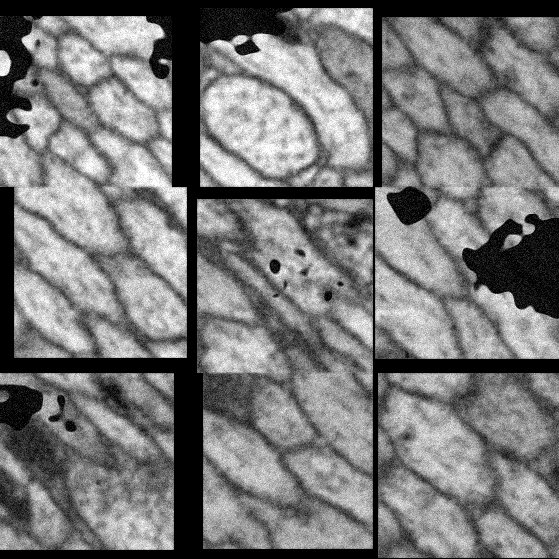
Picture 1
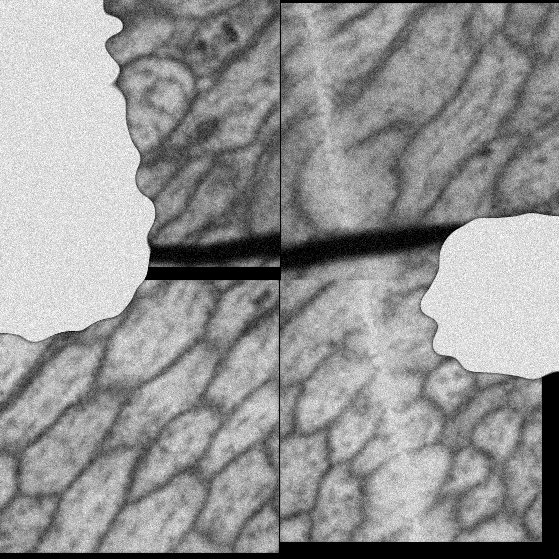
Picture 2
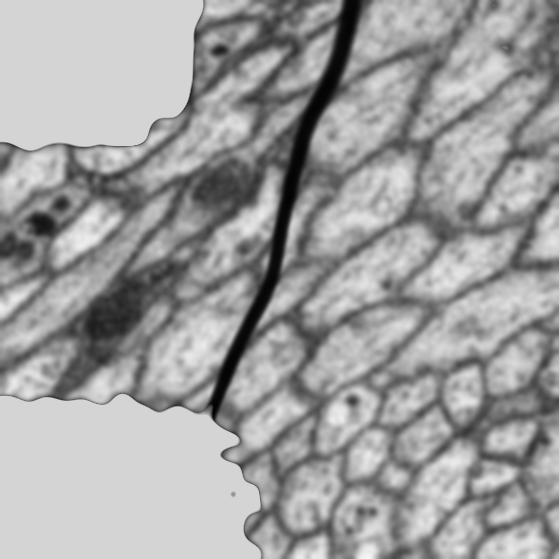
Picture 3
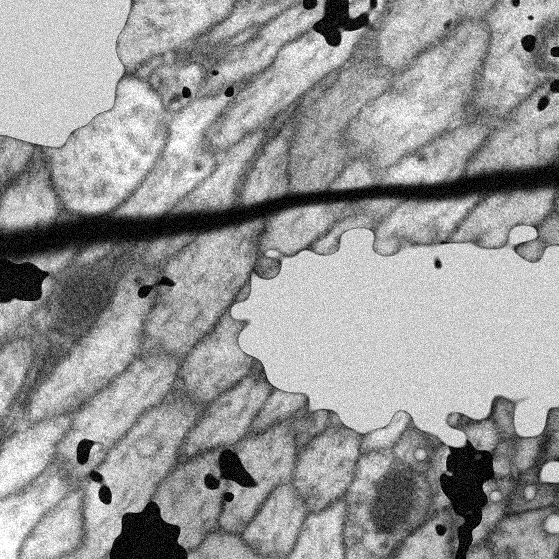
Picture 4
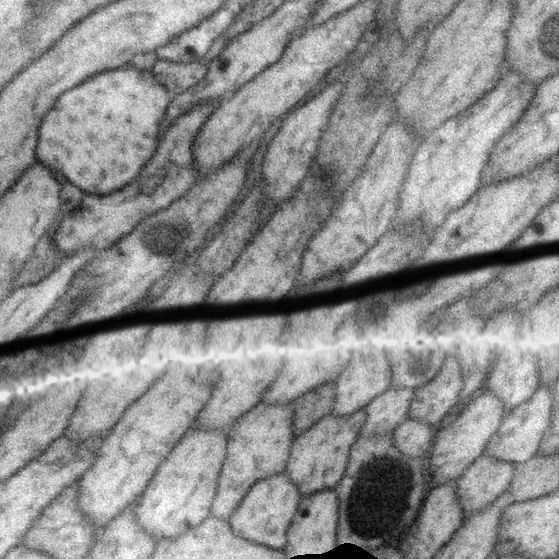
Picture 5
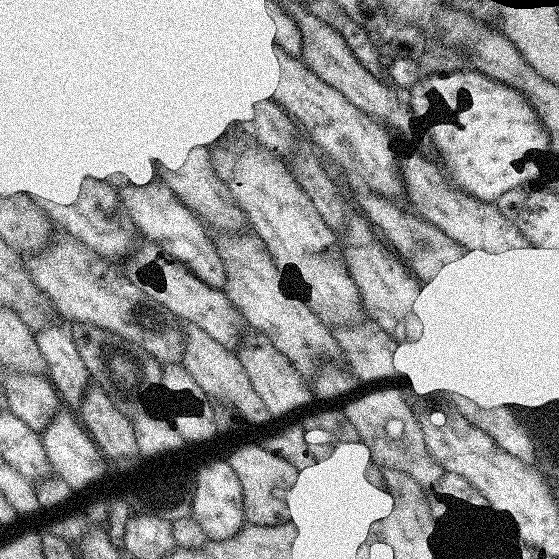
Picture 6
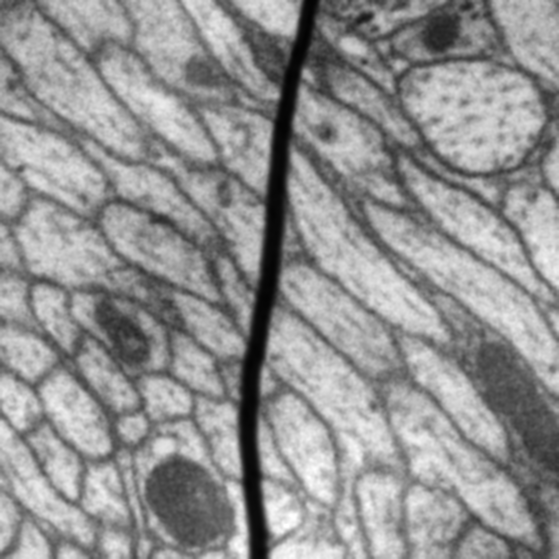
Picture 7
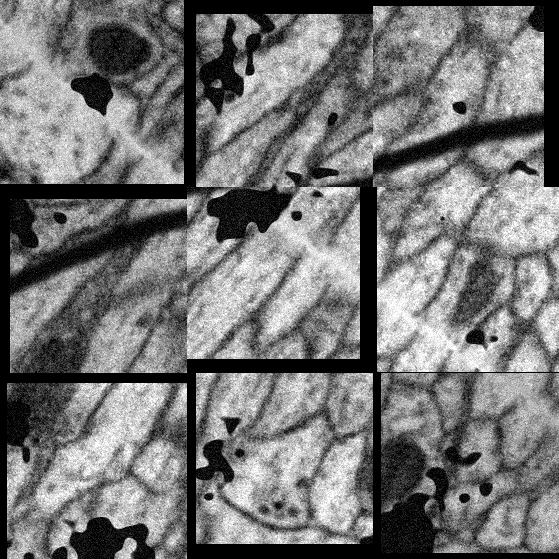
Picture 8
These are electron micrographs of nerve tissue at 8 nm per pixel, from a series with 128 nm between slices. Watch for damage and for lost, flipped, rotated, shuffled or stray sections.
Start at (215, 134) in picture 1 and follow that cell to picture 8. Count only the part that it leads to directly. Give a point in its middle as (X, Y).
(57, 122)

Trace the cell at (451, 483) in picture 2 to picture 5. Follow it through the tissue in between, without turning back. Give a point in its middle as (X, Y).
(517, 437)

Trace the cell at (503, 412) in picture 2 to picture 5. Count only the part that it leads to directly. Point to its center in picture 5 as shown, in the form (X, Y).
(512, 380)

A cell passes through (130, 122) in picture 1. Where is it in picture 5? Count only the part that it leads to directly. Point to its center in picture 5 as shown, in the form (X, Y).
(428, 403)

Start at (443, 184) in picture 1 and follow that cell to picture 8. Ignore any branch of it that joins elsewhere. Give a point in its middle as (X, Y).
(353, 393)

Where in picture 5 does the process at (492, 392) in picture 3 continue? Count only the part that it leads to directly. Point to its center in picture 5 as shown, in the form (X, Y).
(557, 313)

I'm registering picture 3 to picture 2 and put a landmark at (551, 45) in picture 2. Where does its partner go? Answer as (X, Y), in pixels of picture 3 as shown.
(541, 7)

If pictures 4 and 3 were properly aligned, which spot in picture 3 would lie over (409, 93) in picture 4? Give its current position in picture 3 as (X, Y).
(390, 76)

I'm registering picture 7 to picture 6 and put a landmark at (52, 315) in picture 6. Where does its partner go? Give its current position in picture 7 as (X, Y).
(59, 298)

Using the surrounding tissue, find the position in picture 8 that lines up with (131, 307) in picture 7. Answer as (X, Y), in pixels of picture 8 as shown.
(451, 295)

